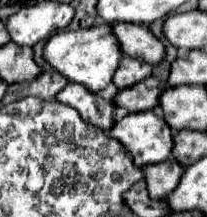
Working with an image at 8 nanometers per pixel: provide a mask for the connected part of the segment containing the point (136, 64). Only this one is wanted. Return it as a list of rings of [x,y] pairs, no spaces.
[[[121,57],[117,71],[113,75],[113,83],[117,85],[117,89],[127,89],[135,83],[139,83],[141,79],[149,77],[153,71],[151,65],[145,65],[143,61],[133,61],[133,57]]]

